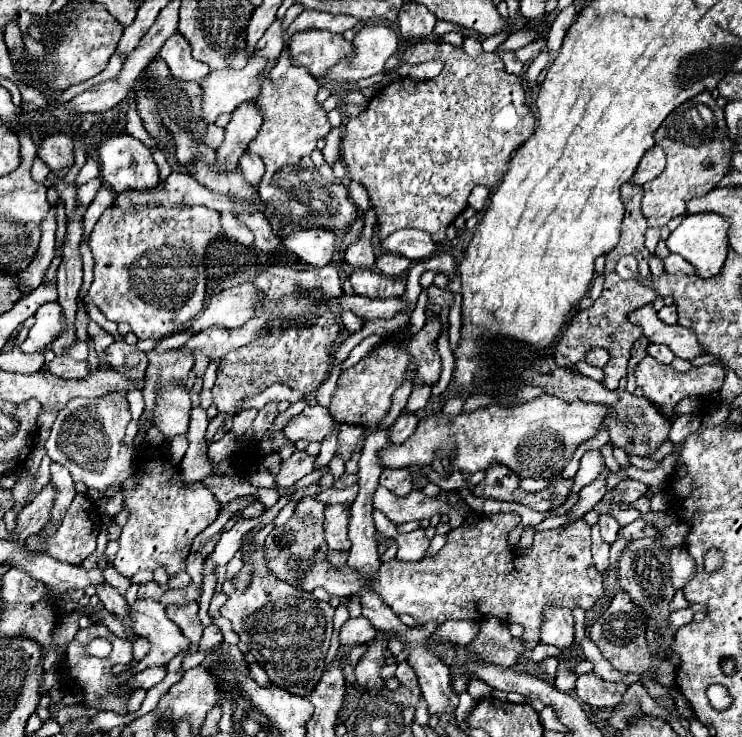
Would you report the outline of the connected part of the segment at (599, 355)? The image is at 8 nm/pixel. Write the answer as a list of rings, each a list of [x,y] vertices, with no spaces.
[[[594,347],[594,349],[590,349],[588,353],[586,353],[586,363],[588,365],[594,365],[594,367],[604,367],[606,363],[608,363],[608,359],[610,359],[610,355],[608,355],[608,351],[606,349],[600,349],[600,347]]]

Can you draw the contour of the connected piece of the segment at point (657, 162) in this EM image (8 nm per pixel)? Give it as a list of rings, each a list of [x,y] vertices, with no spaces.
[[[656,145],[656,147],[652,147],[652,149],[648,151],[648,155],[644,155],[644,159],[640,161],[640,165],[638,165],[636,173],[632,175],[630,183],[634,183],[634,185],[644,185],[646,181],[656,179],[656,177],[664,171],[664,167],[666,167],[666,155],[664,155],[662,147]]]

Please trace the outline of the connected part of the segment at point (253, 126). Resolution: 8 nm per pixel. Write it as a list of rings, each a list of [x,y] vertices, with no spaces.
[[[252,101],[242,103],[234,113],[232,121],[226,127],[226,137],[222,145],[216,149],[216,165],[214,171],[236,171],[240,157],[246,153],[248,143],[256,137],[260,129],[260,111]]]

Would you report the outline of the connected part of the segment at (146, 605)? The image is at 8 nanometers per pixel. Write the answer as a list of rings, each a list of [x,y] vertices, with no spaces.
[[[136,599],[130,607],[130,617],[134,621],[134,631],[138,635],[146,635],[152,643],[150,653],[130,668],[130,672],[137,674],[148,667],[166,665],[176,655],[186,655],[192,647],[188,639],[184,639],[182,631],[166,617],[162,603],[150,599]]]

